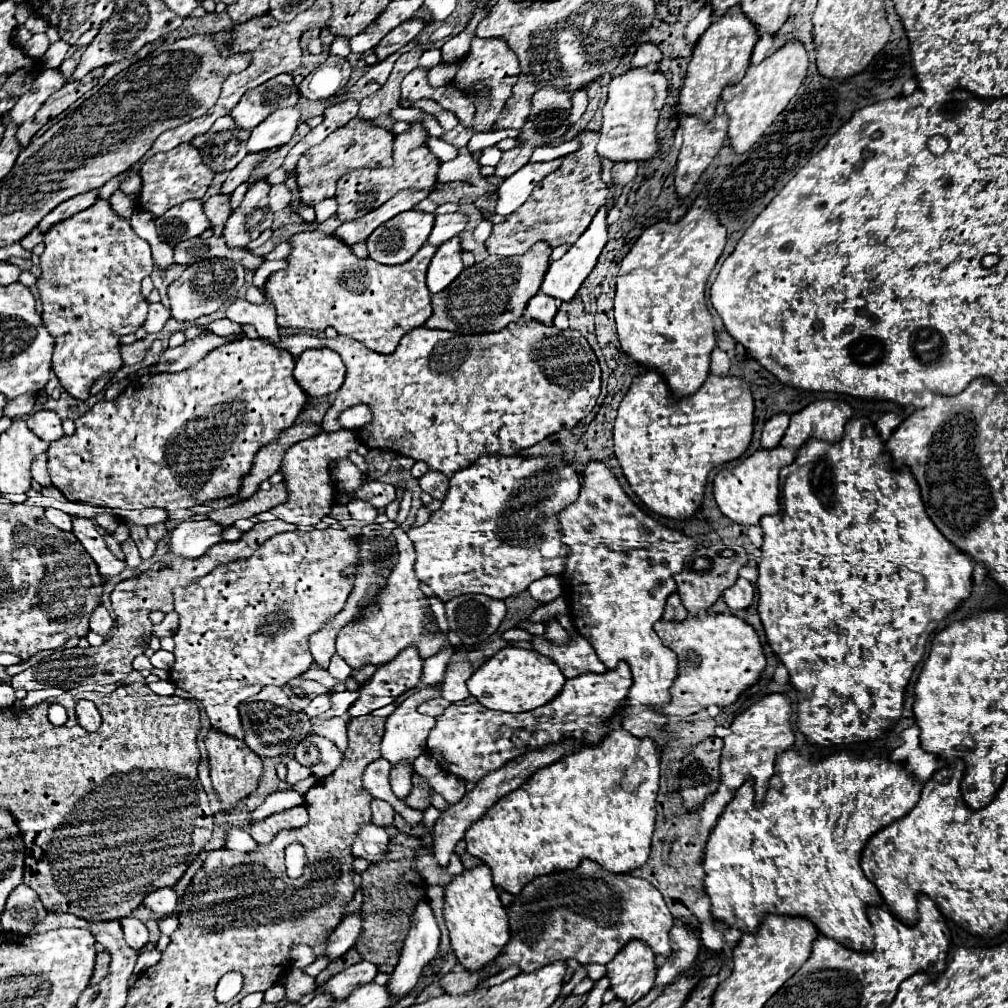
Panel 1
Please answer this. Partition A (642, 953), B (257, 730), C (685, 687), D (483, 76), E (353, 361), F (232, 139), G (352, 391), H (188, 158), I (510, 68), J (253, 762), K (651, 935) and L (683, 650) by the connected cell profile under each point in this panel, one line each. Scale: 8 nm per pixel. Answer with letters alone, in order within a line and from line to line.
A
B
C L
D I
E G
F
H
J
K

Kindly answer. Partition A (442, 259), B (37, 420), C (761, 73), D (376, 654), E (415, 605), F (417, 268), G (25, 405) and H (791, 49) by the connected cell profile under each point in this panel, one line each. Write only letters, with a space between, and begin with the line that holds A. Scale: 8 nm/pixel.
A
B
C H
D E
F
G

